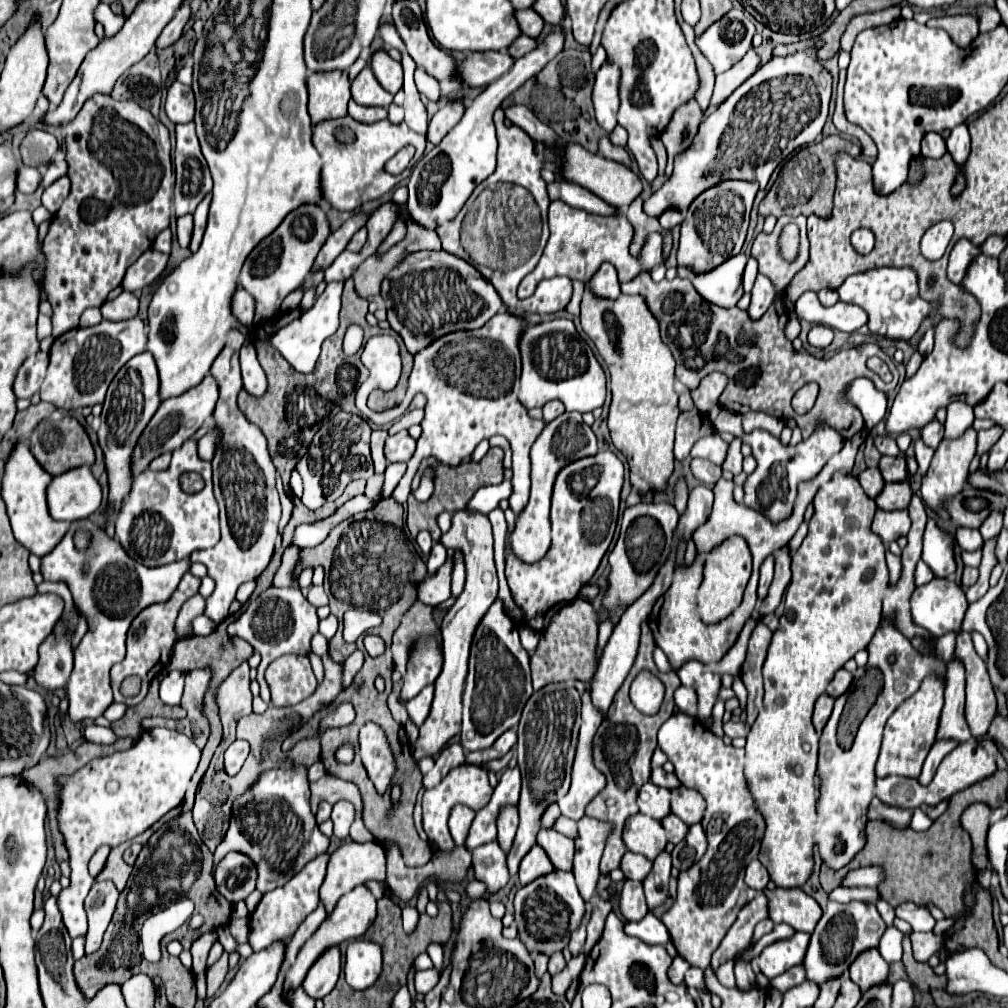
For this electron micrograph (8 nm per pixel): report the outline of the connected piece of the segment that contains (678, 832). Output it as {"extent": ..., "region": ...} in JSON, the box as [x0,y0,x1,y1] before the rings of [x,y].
{"extent":[662,814,688,844],"region":[[[674,814],[666,816],[666,818],[662,820],[662,826],[668,830],[668,834],[670,834],[670,842],[672,842],[672,844],[678,844],[678,842],[682,842],[682,838],[686,838],[686,830],[688,830],[688,826],[686,826],[680,818],[676,818]]]}

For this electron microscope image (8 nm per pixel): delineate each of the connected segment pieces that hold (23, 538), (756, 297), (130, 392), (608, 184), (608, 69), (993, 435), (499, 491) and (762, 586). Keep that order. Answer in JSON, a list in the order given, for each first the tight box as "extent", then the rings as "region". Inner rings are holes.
[{"extent":[2,440,68,558],"region":[[[20,440],[16,444],[10,460],[6,462],[6,474],[2,480],[2,498],[8,508],[14,538],[30,554],[36,554],[38,558],[50,554],[50,550],[54,550],[54,546],[58,546],[58,542],[64,538],[64,534],[68,530],[68,522],[56,522],[54,518],[50,518],[50,512],[48,512],[46,486],[52,480],[54,480],[54,476],[46,474],[46,470],[42,470],[42,466],[38,466],[38,460],[34,458],[34,454],[30,454],[28,440]]]},{"extent":[748,274,794,320],"region":[[[758,274],[756,284],[752,288],[752,302],[748,308],[750,318],[758,320],[770,308],[770,302],[776,298],[780,298],[782,304],[788,304],[788,310],[794,310],[794,304],[790,302],[790,298],[786,298],[786,292],[774,290],[774,282],[770,282],[764,274]]]},{"extent":[98,352,162,514],"region":[[[142,352],[134,356],[112,380],[106,400],[104,400],[104,410],[102,410],[102,424],[98,430],[98,444],[104,452],[106,458],[106,472],[108,472],[108,502],[114,506],[116,514],[120,510],[120,504],[124,502],[126,494],[130,492],[130,484],[134,480],[132,474],[132,452],[134,446],[138,444],[138,438],[142,436],[142,430],[150,422],[150,418],[156,414],[158,406],[162,404],[162,398],[158,396],[160,388],[160,378],[156,372],[156,364],[150,352]],[[134,382],[142,382],[140,390],[134,388]]]},{"extent":[562,144,642,212],"region":[[[568,144],[566,146],[566,154],[562,158],[562,166],[564,166],[564,174],[566,178],[570,178],[570,182],[576,182],[580,186],[584,186],[586,190],[594,192],[596,196],[600,196],[604,202],[620,208],[622,212],[628,210],[628,206],[642,194],[642,180],[638,178],[638,174],[618,162],[612,162],[604,156],[592,154],[588,150],[584,150],[578,144]]]},{"extent":[592,60,620,134],"region":[[[606,60],[600,66],[600,70],[596,72],[592,102],[594,102],[594,110],[596,110],[596,120],[608,134],[616,126],[618,80],[620,80],[620,70],[610,60]]]},{"extent":[976,426,1002,456],"region":[[[992,426],[990,430],[980,430],[978,432],[978,448],[976,448],[976,456],[982,456],[984,452],[988,452],[1000,438],[1002,428],[1000,426]]]},{"extent":[466,480,512,514],"region":[[[504,480],[502,484],[496,486],[482,486],[474,498],[466,504],[466,510],[478,510],[482,514],[492,512],[500,500],[506,500],[512,494],[512,486],[508,480]]]},{"extent":[758,556,774,598],"region":[[[768,556],[760,566],[760,584],[758,584],[758,598],[764,598],[774,574],[774,558]]]}]

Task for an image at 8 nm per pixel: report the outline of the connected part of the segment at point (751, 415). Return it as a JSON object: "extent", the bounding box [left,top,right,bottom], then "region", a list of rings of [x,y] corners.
{"extent":[742,412,784,436],"region":[[[746,412],[742,416],[742,426],[744,426],[744,432],[752,432],[756,428],[768,428],[772,434],[780,436],[780,432],[784,428],[784,420],[774,418],[774,416],[768,416],[764,412]]]}

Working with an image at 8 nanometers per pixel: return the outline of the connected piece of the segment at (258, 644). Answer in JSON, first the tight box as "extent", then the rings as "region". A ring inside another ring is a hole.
{"extent":[228,588,318,702],"region":[[[268,588],[258,598],[250,600],[248,608],[240,614],[238,620],[228,624],[230,638],[244,638],[254,646],[256,652],[262,654],[262,662],[258,666],[258,682],[260,696],[264,702],[270,702],[270,686],[264,678],[264,672],[270,662],[280,658],[282,654],[310,654],[310,640],[318,632],[318,616],[316,608],[302,596],[298,588]]]}

